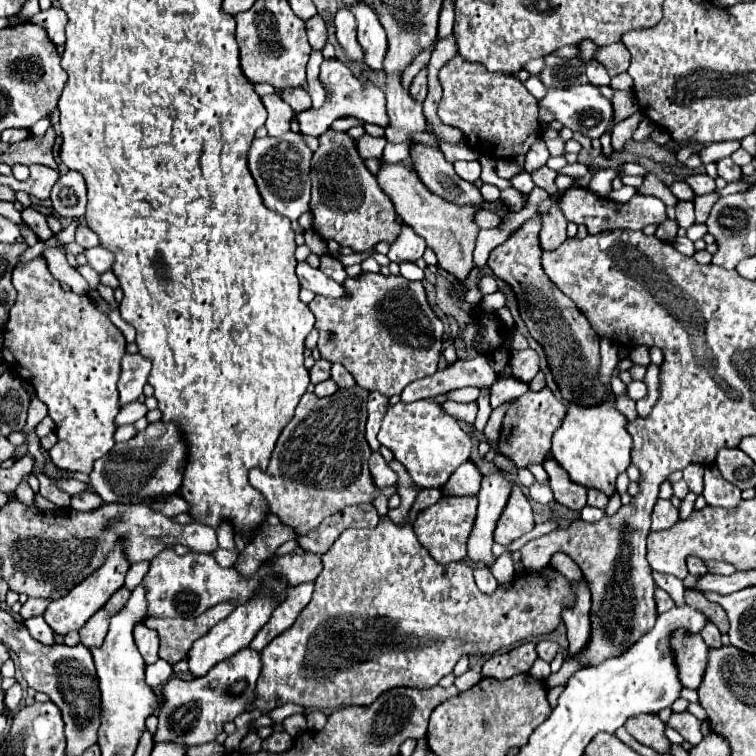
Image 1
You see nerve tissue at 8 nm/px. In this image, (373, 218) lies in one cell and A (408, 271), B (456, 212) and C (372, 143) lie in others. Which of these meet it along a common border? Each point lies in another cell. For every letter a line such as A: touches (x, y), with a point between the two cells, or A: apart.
A: apart
B: touches (388, 199)
C: touches (357, 150)

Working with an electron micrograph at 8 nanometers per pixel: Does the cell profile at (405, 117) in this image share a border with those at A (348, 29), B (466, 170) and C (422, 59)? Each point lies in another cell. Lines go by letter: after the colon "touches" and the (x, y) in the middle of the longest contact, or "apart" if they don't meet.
A: apart
B: apart
C: touches (402, 85)

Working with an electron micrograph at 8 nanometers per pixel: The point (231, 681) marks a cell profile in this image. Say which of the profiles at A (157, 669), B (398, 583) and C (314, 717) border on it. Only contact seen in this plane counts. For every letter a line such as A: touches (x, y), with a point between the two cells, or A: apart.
A: touches (167, 681)
B: touches (257, 679)
C: apart

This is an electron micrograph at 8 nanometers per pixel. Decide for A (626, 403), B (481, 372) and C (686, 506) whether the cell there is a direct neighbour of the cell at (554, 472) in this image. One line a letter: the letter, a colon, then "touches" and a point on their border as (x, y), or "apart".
A: apart
B: apart
C: apart

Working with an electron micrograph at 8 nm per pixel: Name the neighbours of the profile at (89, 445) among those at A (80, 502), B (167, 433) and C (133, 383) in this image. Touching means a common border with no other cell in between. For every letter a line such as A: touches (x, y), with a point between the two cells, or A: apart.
A: apart
B: touches (101, 457)
C: touches (118, 380)

